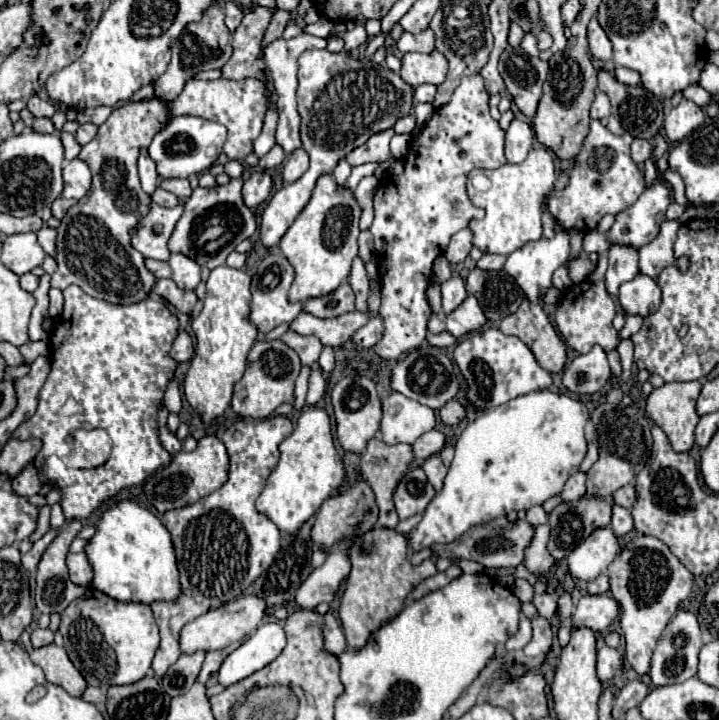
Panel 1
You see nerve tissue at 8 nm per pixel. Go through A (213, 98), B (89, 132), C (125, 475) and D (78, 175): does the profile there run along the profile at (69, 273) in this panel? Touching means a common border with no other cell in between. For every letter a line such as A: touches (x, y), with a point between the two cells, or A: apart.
A: touches (167, 111)
B: touches (93, 138)
C: touches (105, 300)
D: touches (91, 176)

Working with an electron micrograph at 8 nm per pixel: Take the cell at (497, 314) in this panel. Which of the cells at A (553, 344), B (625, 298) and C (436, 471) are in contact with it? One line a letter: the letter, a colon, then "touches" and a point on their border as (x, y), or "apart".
A: touches (513, 312)
B: apart
C: apart

